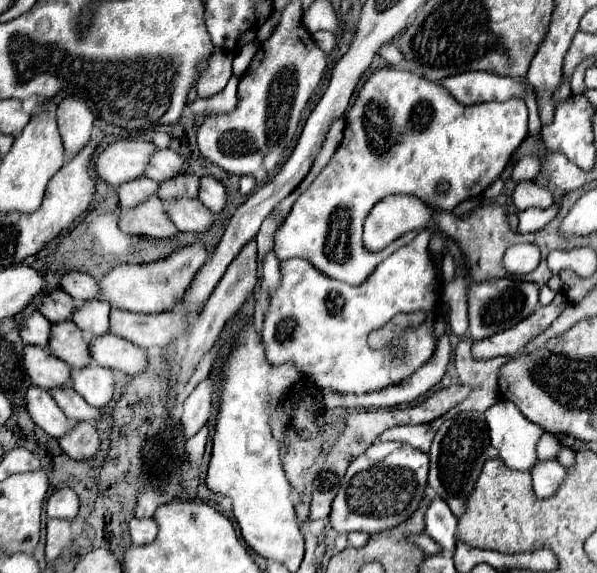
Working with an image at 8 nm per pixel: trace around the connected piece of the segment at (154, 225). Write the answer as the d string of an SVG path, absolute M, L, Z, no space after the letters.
M156 195L150 197L148 201L140 203L134 209L122 211L120 229L124 233L148 235L148 237L156 237L156 239L166 239L166 237L178 235L178 229L166 217L164 205Z

